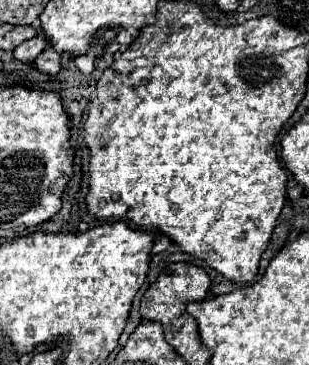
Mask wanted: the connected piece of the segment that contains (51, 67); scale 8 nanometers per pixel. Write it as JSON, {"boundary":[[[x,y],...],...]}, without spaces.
{"boundary":[[[47,47],[47,49],[35,59],[35,67],[37,67],[41,73],[53,77],[53,75],[59,73],[59,61],[61,61],[61,55],[59,55],[55,49]]]}

